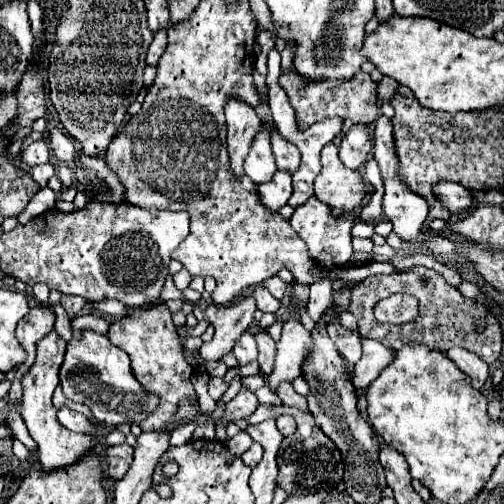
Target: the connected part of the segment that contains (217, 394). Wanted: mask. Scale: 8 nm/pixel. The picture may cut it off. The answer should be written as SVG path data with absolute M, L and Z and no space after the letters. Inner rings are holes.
M211 378L209 381L208 393L215 401L218 401L228 387L229 384L226 383L223 378Z

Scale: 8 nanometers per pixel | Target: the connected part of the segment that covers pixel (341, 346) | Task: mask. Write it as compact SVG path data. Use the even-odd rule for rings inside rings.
M334 318L332 324L328 326L328 334L332 338L332 342L336 344L338 352L342 354L342 358L346 360L346 364L354 366L360 356L362 356L362 348L360 348L360 336L358 332L352 332L352 330L346 330L340 326L340 322Z

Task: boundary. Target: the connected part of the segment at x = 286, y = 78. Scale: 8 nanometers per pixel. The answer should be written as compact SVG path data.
M288 68L286 72L280 74L278 80L290 98L292 108L296 110L298 130L306 130L314 122L320 122L326 118L342 118L342 120L348 118L352 122L372 124L380 116L380 106L374 90L376 84L362 70L356 72L350 80L306 80L302 74Z

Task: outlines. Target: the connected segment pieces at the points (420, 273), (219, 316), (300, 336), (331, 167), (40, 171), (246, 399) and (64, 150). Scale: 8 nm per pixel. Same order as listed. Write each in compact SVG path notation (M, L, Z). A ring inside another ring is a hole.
M414 266L408 272L396 272L390 276L384 274L368 276L356 286L352 286L350 292L352 292L352 300L348 312L356 316L360 334L366 338L380 340L388 348L398 350L406 344L410 346L424 344L432 350L446 352L452 346L460 346L478 354L488 364L494 364L502 352L502 330L494 314L482 302L460 296L458 290L448 286L440 274L424 266ZM390 294L412 294L420 302L420 318L416 318L412 324L402 324L402 326L376 322L376 318L372 318L374 304Z
M242 298L240 302L222 308L216 304L210 304L206 308L206 318L208 322L214 326L216 334L212 338L212 342L202 344L200 348L200 356L206 362L218 362L224 354L228 354L234 346L234 342L240 338L240 334L244 330L248 330L248 326L254 320L254 298Z
M288 314L288 320L278 342L278 354L272 374L268 376L268 386L276 394L276 388L282 382L292 382L302 376L302 366L312 354L312 334L300 324L296 314Z
M332 142L322 150L322 170L314 180L314 194L320 202L330 206L334 216L354 210L368 194L366 180L340 162L338 148Z
M42 164L42 166L28 166L28 170L26 170L40 186L44 186L52 176L56 176L56 168L54 168L54 164Z
M240 388L238 396L226 404L224 420L228 420L228 422L240 420L240 418L244 420L244 418L248 418L256 408L258 408L258 398L256 398L256 394L250 392L248 388Z
M50 128L48 140L50 140L50 148L52 148L54 158L72 168L74 160L76 160L76 146L72 142L72 136L58 130L58 128Z

